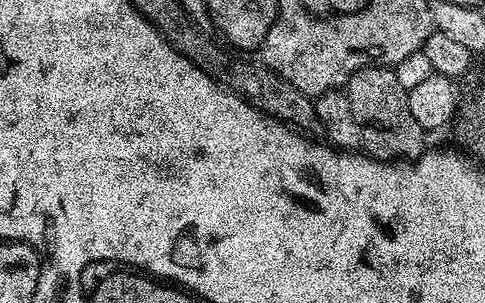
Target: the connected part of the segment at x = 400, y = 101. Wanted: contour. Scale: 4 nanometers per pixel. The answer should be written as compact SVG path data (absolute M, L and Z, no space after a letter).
M364 66L360 71L351 75L350 81L344 85L344 93L348 102L351 103L356 122L361 124L366 131L364 140L367 145L371 144L368 152L375 160L413 162L427 151L428 144L425 140L427 137L424 135L420 122L416 122L416 118L412 118L412 110L408 110L407 90L397 81L397 74L394 70L386 66Z

